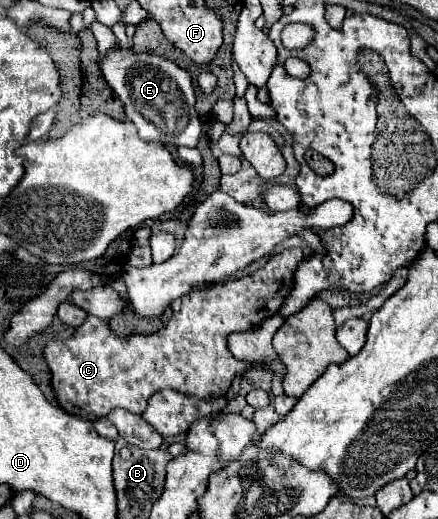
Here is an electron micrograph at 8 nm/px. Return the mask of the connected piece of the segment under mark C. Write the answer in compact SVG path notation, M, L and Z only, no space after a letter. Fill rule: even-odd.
M290 248L274 254L268 264L248 276L190 292L182 298L180 312L174 312L154 334L120 338L110 330L108 322L88 314L70 340L54 340L44 348L58 404L70 414L96 420L118 406L144 414L150 396L166 388L206 402L220 398L222 392L232 390L236 374L246 374L254 368L250 362L234 360L226 346L228 336L260 326L282 308L302 260L302 250Z

